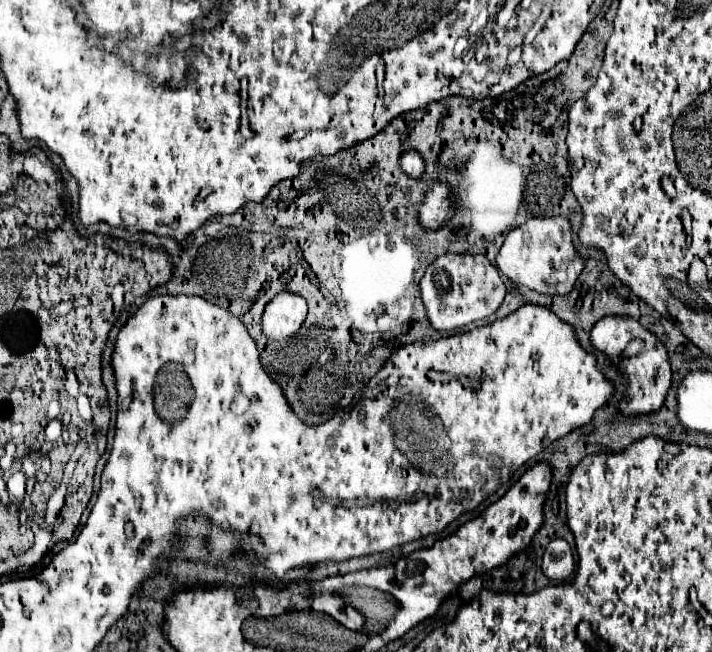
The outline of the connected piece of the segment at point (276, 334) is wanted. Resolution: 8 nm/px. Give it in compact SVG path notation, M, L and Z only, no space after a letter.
M280 292L264 310L264 334L270 340L284 340L292 336L306 320L306 312L306 300L302 296Z

